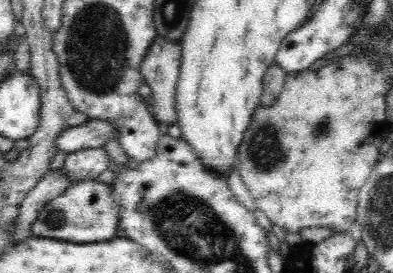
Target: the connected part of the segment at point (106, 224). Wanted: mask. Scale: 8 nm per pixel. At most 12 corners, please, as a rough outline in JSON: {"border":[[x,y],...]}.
{"border":[[96,177],[38,209],[32,237],[114,239],[118,198]]}

